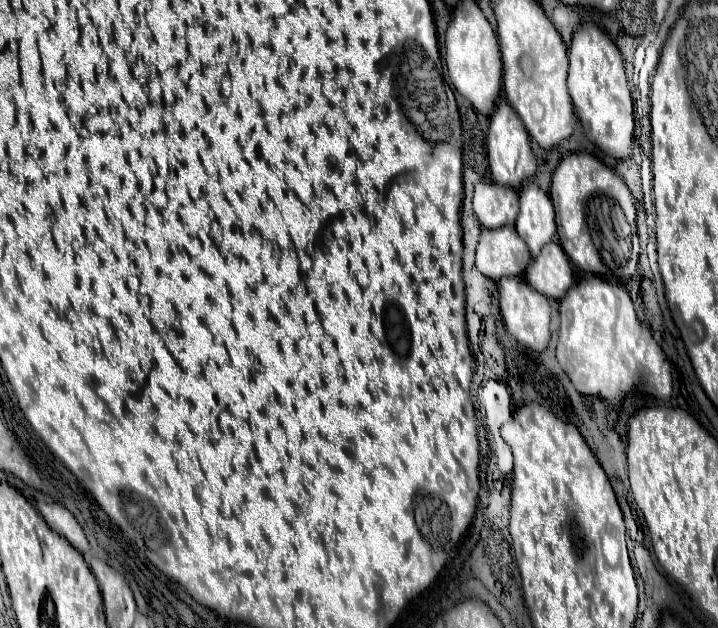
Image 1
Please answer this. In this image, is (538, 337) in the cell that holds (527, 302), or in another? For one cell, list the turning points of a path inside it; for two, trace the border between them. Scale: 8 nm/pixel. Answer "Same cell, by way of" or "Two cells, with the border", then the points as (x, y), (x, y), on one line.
Same cell, by way of (535, 318)

